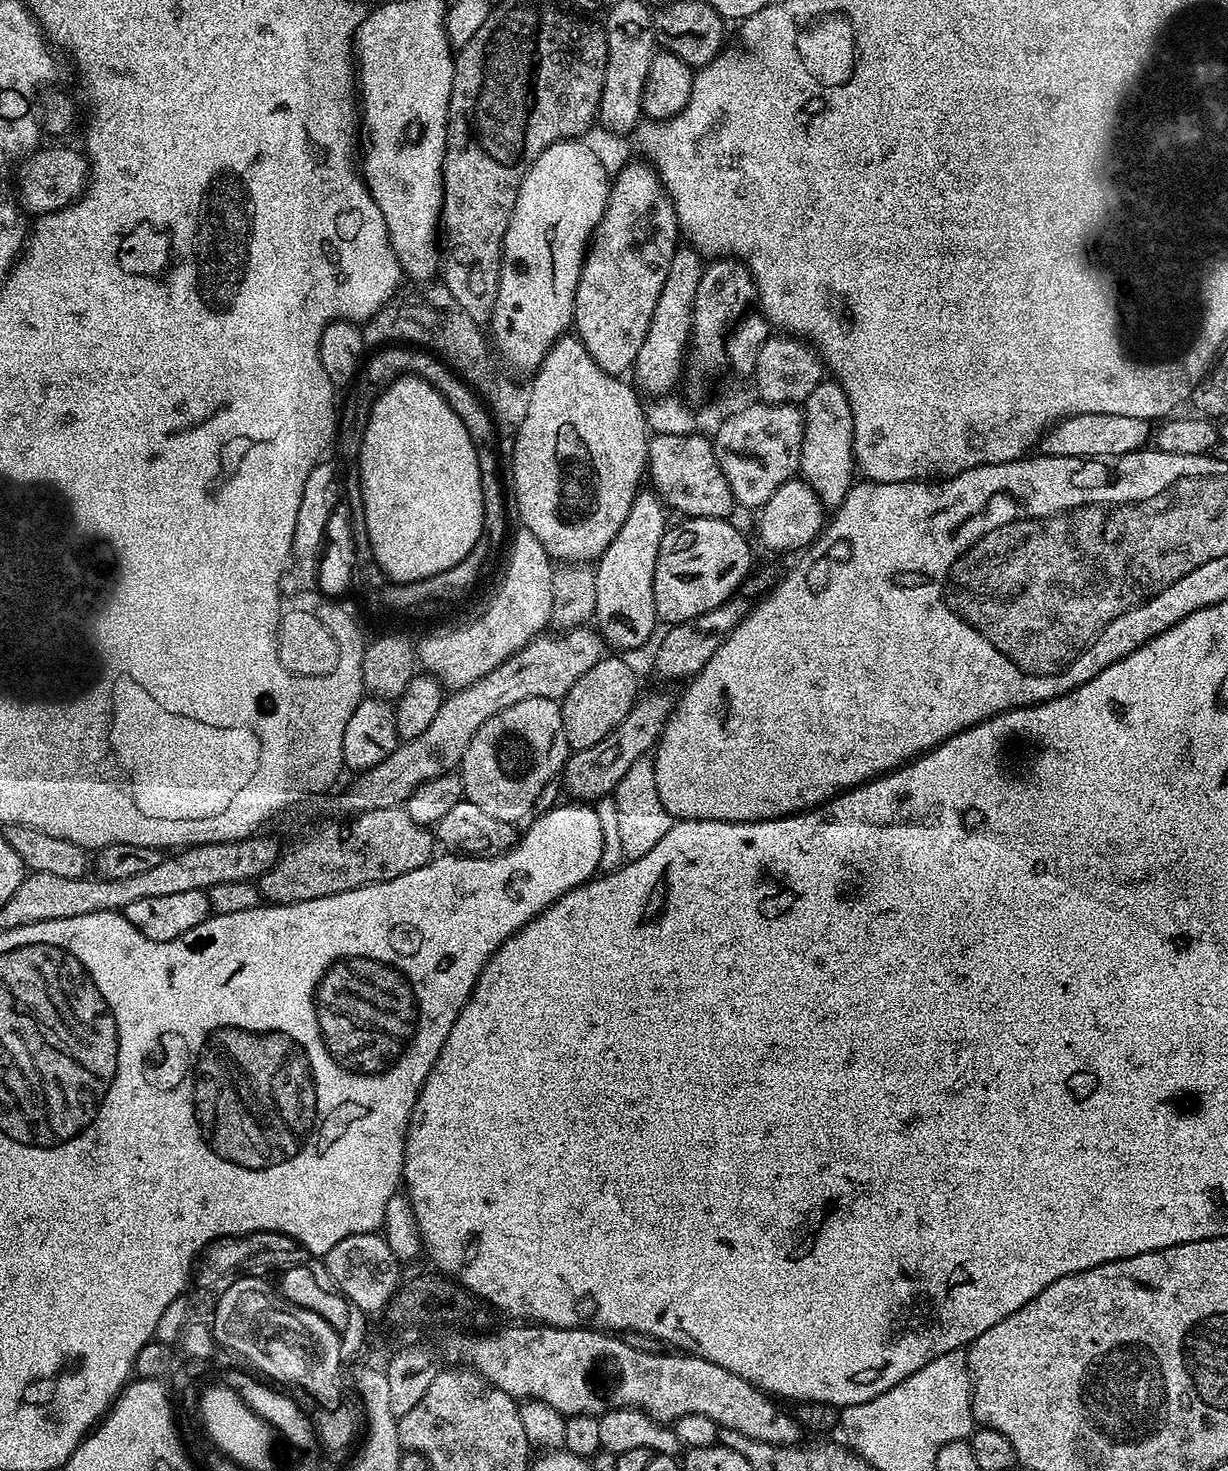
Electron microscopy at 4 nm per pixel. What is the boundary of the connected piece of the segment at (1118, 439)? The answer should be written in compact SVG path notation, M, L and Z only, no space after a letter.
M1078 414L1055 421L1039 441L1038 448L1045 456L1066 458L1115 458L1139 452L1149 443L1154 428L1142 418L1126 418L1126 414Z

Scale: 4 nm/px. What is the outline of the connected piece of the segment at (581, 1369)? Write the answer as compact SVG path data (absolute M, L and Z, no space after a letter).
M516 1326L504 1328L501 1332L489 1331L487 1334L464 1334L460 1340L461 1365L473 1368L506 1394L517 1398L541 1400L566 1418L583 1412L603 1414L611 1408L639 1408L654 1420L669 1422L680 1420L683 1416L705 1416L720 1424L721 1429L730 1428L746 1434L763 1444L792 1446L802 1436L802 1429L795 1415L779 1412L777 1401L767 1392L755 1388L750 1382L714 1366L691 1354L672 1354L664 1352L642 1353L627 1345L619 1335L609 1334L595 1328L550 1328L547 1326Z

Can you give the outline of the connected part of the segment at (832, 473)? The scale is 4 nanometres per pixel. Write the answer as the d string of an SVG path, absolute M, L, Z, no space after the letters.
M835 379L821 380L814 390L802 402L804 414L804 437L802 438L802 454L800 455L799 475L818 494L825 509L836 510L843 505L844 499L854 487L852 475L857 475L856 455L852 445L854 434L854 418L852 407Z

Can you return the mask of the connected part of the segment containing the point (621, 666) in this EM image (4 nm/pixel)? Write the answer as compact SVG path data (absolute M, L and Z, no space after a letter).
M616 654L605 655L604 659L594 662L594 666L590 666L559 701L569 749L589 748L602 742L602 738L616 729L636 705L636 672L626 661L612 655Z

